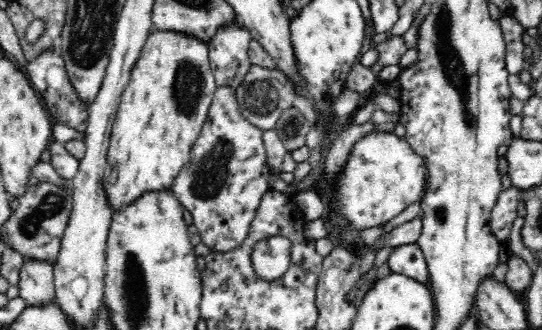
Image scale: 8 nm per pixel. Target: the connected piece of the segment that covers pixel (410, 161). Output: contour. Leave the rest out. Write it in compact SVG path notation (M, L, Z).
M368 133L354 143L350 159L338 182L337 199L340 212L360 230L384 225L400 215L408 205L419 201L426 181L426 166L405 138L393 133Z

